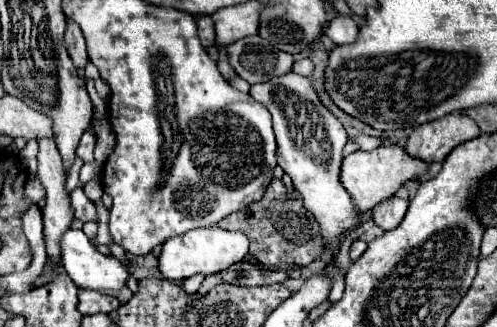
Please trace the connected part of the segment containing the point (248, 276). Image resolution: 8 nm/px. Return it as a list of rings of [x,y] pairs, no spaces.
[[[243,260],[237,262],[235,266],[229,266],[227,270],[221,270],[219,274],[211,274],[205,278],[203,286],[199,288],[197,294],[207,294],[215,284],[239,284],[239,286],[267,286],[275,282],[285,282],[289,280],[289,274],[285,270],[263,270],[261,266]]]

